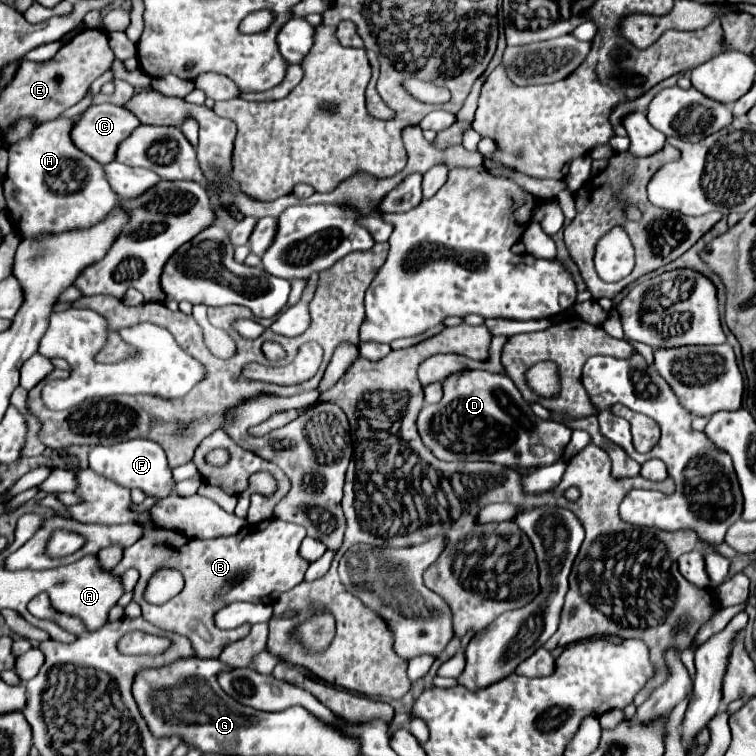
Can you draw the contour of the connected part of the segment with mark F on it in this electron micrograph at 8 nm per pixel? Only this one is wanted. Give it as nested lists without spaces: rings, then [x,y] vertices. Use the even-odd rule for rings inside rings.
[[[131,439],[125,443],[115,443],[109,447],[93,447],[91,449],[91,469],[99,475],[107,475],[107,479],[115,479],[123,483],[123,487],[137,487],[147,497],[165,499],[175,493],[175,479],[171,475],[171,467],[167,465],[167,457],[161,445],[149,439]]]

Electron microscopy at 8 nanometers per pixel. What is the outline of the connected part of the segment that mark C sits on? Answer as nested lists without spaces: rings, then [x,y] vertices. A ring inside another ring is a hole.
[[[103,103],[103,105],[91,105],[81,115],[81,119],[75,123],[71,135],[73,135],[73,143],[81,151],[85,151],[95,161],[105,165],[105,163],[111,163],[115,159],[115,151],[117,151],[119,143],[123,139],[127,139],[127,135],[131,135],[131,131],[137,129],[139,125],[141,125],[139,119],[127,107],[119,107],[119,105],[113,105],[113,103]]]

